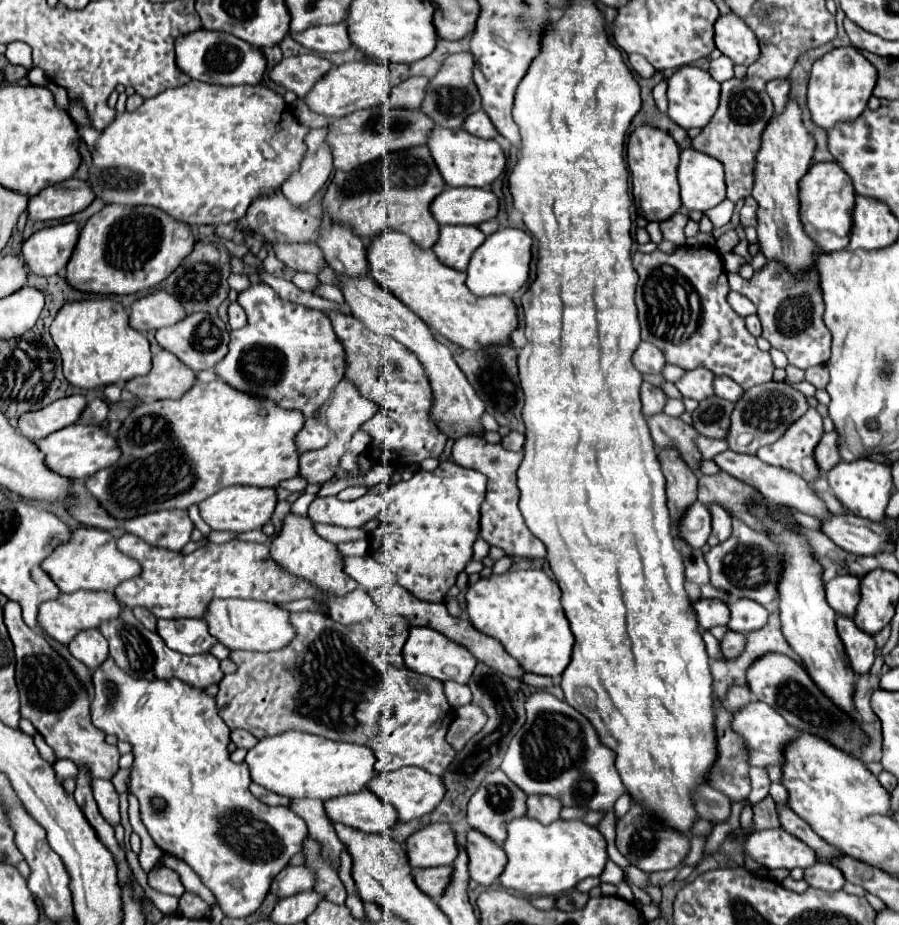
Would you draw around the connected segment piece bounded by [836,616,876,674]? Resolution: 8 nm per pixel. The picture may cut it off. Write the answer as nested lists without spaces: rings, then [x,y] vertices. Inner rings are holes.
[[[838,616],[836,618],[836,626],[838,626],[838,634],[844,642],[846,654],[850,656],[852,662],[852,670],[856,674],[866,674],[870,672],[870,666],[874,662],[874,650],[876,650],[876,642],[870,634],[862,632],[852,618],[846,616]]]

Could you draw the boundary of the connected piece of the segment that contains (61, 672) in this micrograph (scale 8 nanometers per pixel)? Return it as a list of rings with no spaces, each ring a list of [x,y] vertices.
[[[16,602],[4,606],[4,622],[16,652],[16,684],[20,690],[20,714],[30,720],[34,728],[54,750],[56,758],[70,758],[76,766],[88,768],[92,778],[110,780],[118,770],[118,748],[104,742],[104,732],[90,722],[90,694],[72,672],[68,660],[56,652],[48,640],[22,620],[22,608]]]

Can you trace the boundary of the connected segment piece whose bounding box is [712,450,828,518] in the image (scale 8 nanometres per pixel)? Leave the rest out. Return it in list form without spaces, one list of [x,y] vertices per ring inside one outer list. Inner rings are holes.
[[[726,450],[722,454],[716,454],[712,458],[716,462],[716,466],[722,470],[722,472],[728,472],[730,476],[736,476],[738,480],[742,480],[744,484],[756,488],[768,502],[772,504],[778,504],[778,506],[792,506],[800,512],[806,512],[810,516],[826,516],[828,514],[828,508],[826,504],[810,490],[808,482],[802,480],[800,476],[794,476],[792,472],[784,472],[784,468],[772,468],[764,462],[758,460],[758,456],[744,456],[744,454],[736,454],[732,450]]]

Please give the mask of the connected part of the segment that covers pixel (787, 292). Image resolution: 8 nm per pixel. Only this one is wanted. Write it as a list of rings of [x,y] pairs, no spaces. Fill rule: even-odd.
[[[766,262],[766,266],[756,272],[752,280],[744,280],[740,274],[728,274],[728,280],[734,292],[756,304],[758,318],[762,322],[762,336],[770,342],[772,348],[786,354],[788,364],[806,370],[830,360],[830,332],[822,320],[824,302],[816,272],[810,272],[804,276],[804,280],[798,280],[792,278],[782,264]]]

